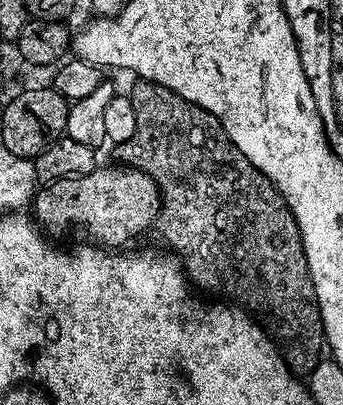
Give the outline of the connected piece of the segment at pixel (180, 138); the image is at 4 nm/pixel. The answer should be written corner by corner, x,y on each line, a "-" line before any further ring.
140,78
132,82
133,89
127,92
131,131
116,145
117,156
121,159
118,161
145,172
156,184
169,184
163,192
169,192
169,200
177,200
177,248
185,252
180,260
189,260
187,268
193,268
189,280
197,276
192,282
195,284
201,280
197,288
203,284
213,284
213,294
223,294
225,296
222,297
230,301
236,296
253,300
253,304
257,304
253,312
265,315
264,323
276,333
276,343
283,349
290,372
298,378
312,376
327,348
325,328
321,325
321,311
317,309
299,226
284,198
260,170
247,162
244,154
231,142
219,118
187,102
187,98
175,94
175,90
167,86

